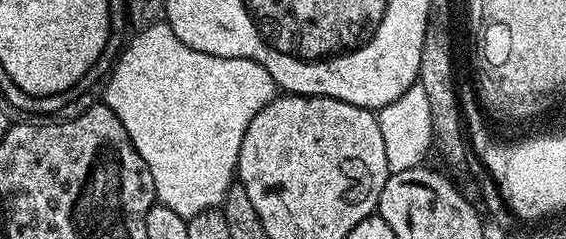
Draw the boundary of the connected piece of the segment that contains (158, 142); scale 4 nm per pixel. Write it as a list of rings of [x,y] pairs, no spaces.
[[[163,20],[142,27],[136,34],[139,35],[124,48],[107,82],[105,104],[125,124],[133,148],[137,148],[153,176],[155,197],[162,205],[186,219],[197,216],[197,212],[222,207],[237,178],[241,140],[245,140],[253,116],[277,97],[273,76],[265,72],[260,62],[209,56],[189,48],[189,44],[181,44],[173,28]]]

